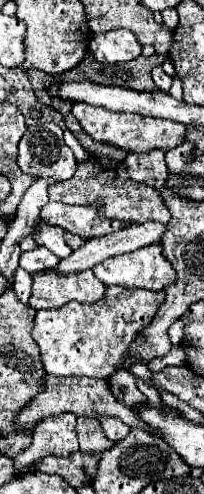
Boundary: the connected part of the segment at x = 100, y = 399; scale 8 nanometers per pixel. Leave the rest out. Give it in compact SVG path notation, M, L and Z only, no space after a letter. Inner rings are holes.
M46 375L44 391L36 397L36 401L32 405L28 405L28 409L24 409L24 413L20 413L18 421L20 421L20 425L30 425L30 423L38 423L40 419L44 419L48 415L62 415L62 413L74 413L74 415L94 417L94 419L118 417L128 427L142 429L142 425L136 425L136 419L132 419L132 413L128 413L128 407L114 399L108 381L94 379L94 377L52 377L52 375Z

